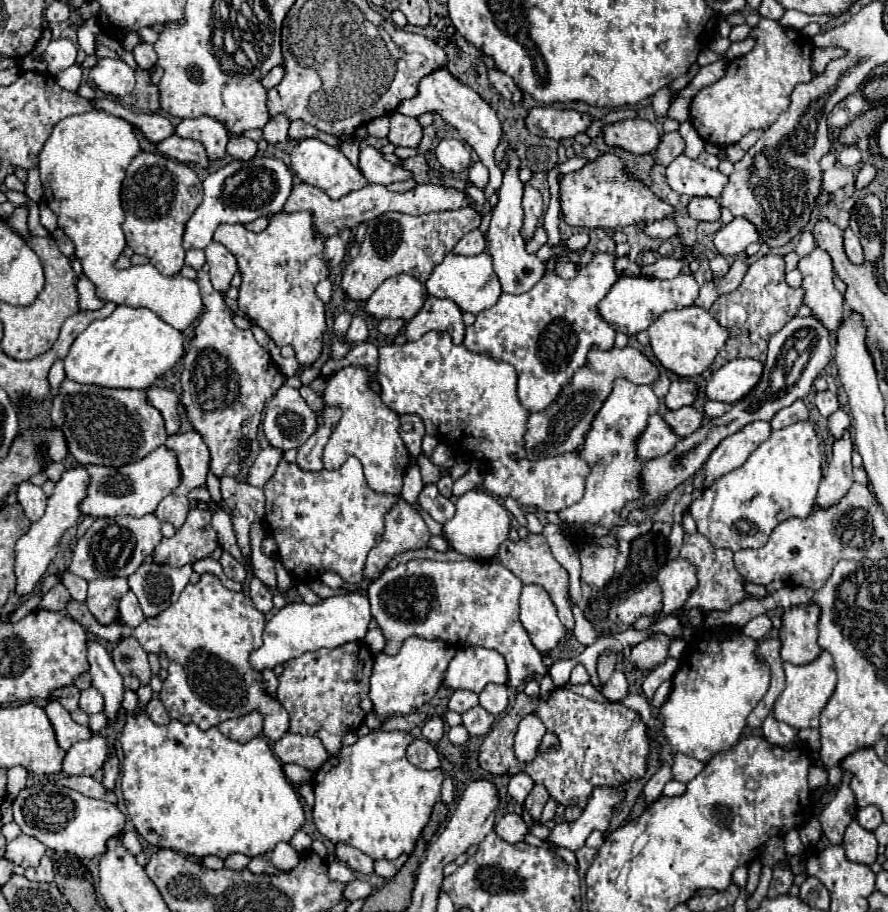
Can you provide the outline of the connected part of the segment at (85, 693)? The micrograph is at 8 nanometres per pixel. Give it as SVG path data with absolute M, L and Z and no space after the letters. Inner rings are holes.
M96 688L82 690L82 694L80 694L80 708L82 708L86 714L98 714L98 712L102 712L102 710L104 710L102 694L100 694Z

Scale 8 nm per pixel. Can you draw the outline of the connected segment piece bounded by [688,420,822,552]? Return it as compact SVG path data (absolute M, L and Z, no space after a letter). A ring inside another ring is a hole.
M808 420L796 422L782 430L774 430L748 460L714 480L704 488L702 496L690 504L698 532L704 534L714 548L760 548L768 542L772 530L786 518L806 518L814 508L816 490L822 478L822 458L816 432Z

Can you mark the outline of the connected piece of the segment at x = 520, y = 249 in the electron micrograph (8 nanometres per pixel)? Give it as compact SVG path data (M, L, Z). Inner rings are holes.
M514 148L506 150L506 170L502 178L502 186L498 190L498 204L492 210L492 220L488 228L488 250L494 260L494 272L500 278L502 292L508 294L524 294L528 292L540 278L544 276L544 262L540 262L534 254L528 254L524 248L524 240L520 236L524 212L522 212L522 196L524 196L524 184L520 182L520 158Z

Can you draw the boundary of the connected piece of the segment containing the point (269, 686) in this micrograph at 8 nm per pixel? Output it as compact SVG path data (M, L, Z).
M264 670L262 672L262 680L264 680L264 690L274 698L276 696L276 690L278 690L278 678L272 670Z

